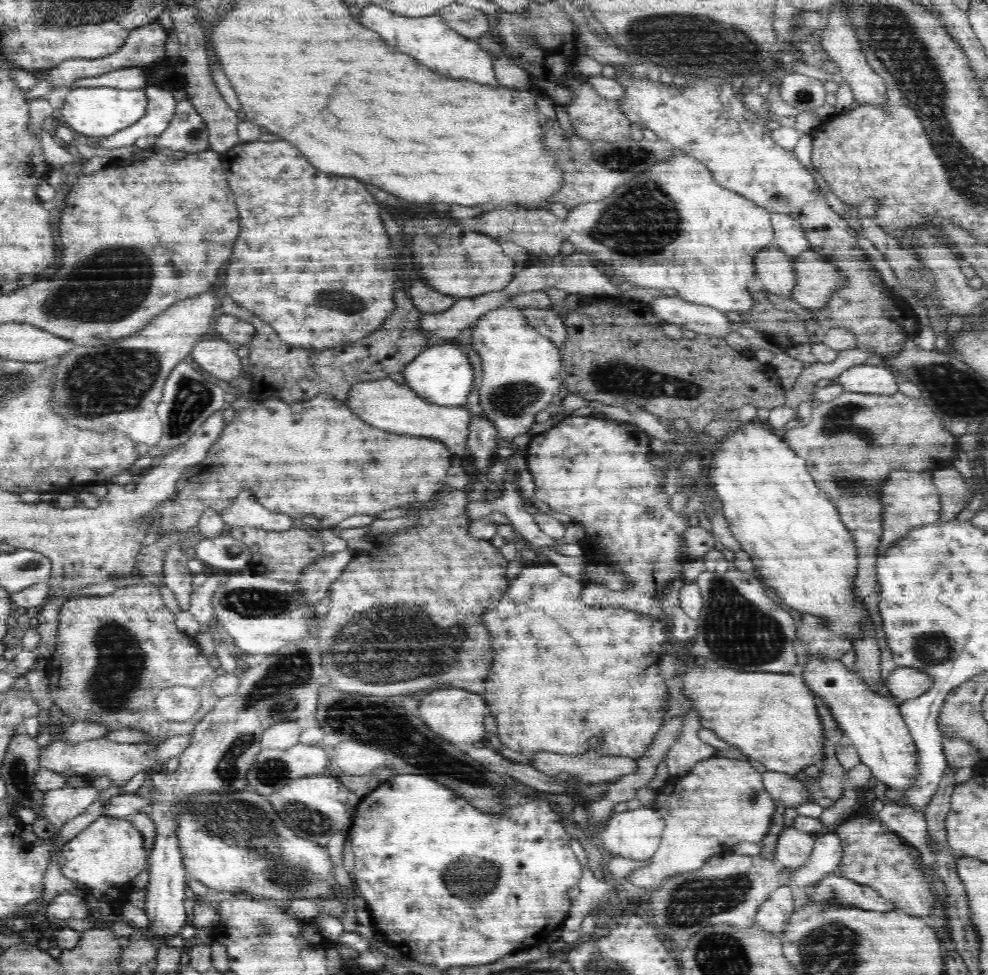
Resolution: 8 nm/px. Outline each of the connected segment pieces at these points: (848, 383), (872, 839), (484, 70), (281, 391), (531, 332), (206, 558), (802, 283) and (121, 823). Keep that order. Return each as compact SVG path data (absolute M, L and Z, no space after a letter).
M860 364L842 372L835 381L849 392L862 395L894 395L899 393L895 378L892 369L884 364Z
M856 817L844 822L833 830L838 835L842 858L839 859L837 874L842 878L857 882L877 890L879 895L892 902L896 910L910 916L927 919L934 908L934 894L931 882L920 869L916 854L908 849L909 842L887 827L878 818Z
M370 3L361 10L358 22L366 22L366 26L370 26L370 30L378 30L378 34L382 34L382 38L386 38L392 48L414 56L420 64L442 76L474 80L490 86L499 84L492 69L492 61L496 56L482 49L476 38L466 38L452 30L439 14L408 18Z
M402 288L396 292L396 306L390 316L368 338L362 338L362 342L321 351L286 344L278 334L274 334L272 326L264 324L264 320L256 318L250 310L234 306L232 298L223 293L220 300L224 313L252 323L256 329L256 336L248 344L249 357L245 362L244 379L246 388L252 386L250 396L260 400L278 398L286 403L302 403L323 393L340 402L346 402L352 383L366 379L388 378L390 374L402 373L411 359L435 343L421 330L420 320L423 314L418 312L409 297L406 298L406 292Z
M496 307L494 310L482 314L478 324L474 324L472 332L472 346L480 354L482 368L484 368L484 380L480 386L480 407L483 414L488 417L497 428L498 438L495 454L499 460L510 458L514 451L510 444L516 436L532 436L532 424L534 416L544 409L553 409L552 398L560 393L561 387L564 387L561 378L561 351L556 348L554 343L541 336L526 320L525 315L521 314L520 309L510 307Z
M227 534L198 542L193 549L197 559L222 570L247 570L252 558L248 545Z
M804 250L796 259L792 259L796 275L796 284L791 290L791 297L805 308L823 307L832 292L842 283L842 275L828 266L826 260L813 250Z
M104 815L100 816L98 820L94 820L88 828L84 828L78 836L74 836L72 840L63 844L58 863L64 877L76 882L80 888L86 885L87 889L84 889L86 894L106 901L112 908L121 908L125 903L122 899L133 890L130 884L145 870L146 864L149 864L149 858L148 851L144 847L142 833L128 818Z

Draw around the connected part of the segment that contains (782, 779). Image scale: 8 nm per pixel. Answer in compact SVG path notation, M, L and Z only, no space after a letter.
M767 771L762 777L772 799L780 802L785 808L796 808L813 802L808 785L804 781L795 780L792 775Z

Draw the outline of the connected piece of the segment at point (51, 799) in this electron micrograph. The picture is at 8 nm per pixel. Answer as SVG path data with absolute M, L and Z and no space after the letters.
M88 783L83 787L66 786L48 790L44 797L42 816L53 824L55 835L66 822L94 805L100 798L100 790Z

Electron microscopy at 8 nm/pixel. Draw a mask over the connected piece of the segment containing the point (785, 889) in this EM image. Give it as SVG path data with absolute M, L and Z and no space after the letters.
M782 885L776 888L774 892L770 892L766 902L758 908L755 923L762 930L780 936L783 928L786 927L787 916L796 909L793 900L790 887Z

